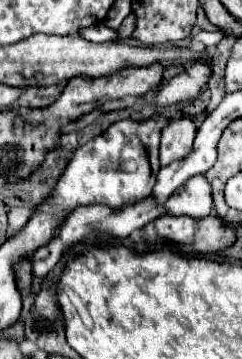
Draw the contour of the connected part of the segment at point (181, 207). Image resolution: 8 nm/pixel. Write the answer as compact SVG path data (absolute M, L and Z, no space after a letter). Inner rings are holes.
M195 175L185 181L165 203L167 213L171 215L187 215L187 217L207 217L213 207L211 185L205 175Z

